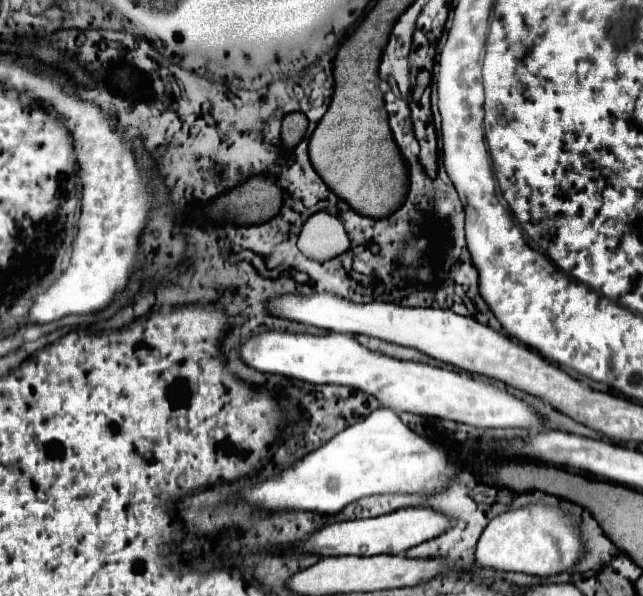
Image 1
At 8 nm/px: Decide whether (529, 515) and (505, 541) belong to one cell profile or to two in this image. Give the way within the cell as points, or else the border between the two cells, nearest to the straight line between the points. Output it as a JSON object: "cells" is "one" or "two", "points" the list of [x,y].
{"cells":"one","points":[[519,528]]}

